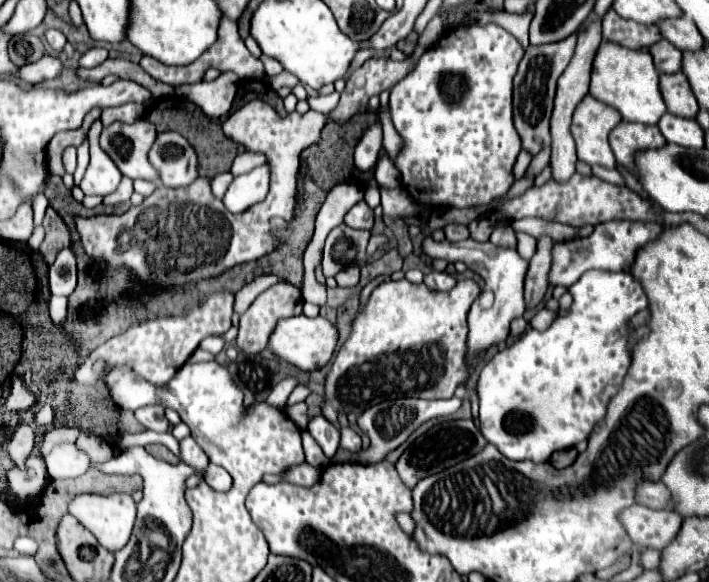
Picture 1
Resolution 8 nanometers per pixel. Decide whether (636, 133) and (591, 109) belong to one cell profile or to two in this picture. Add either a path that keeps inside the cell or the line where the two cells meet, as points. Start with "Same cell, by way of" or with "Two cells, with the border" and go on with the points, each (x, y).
Two cells, with the border (617, 163), (616, 157), (612, 152), (612, 147), (608, 142), (608, 136), (610, 135), (610, 132), (622, 120)

